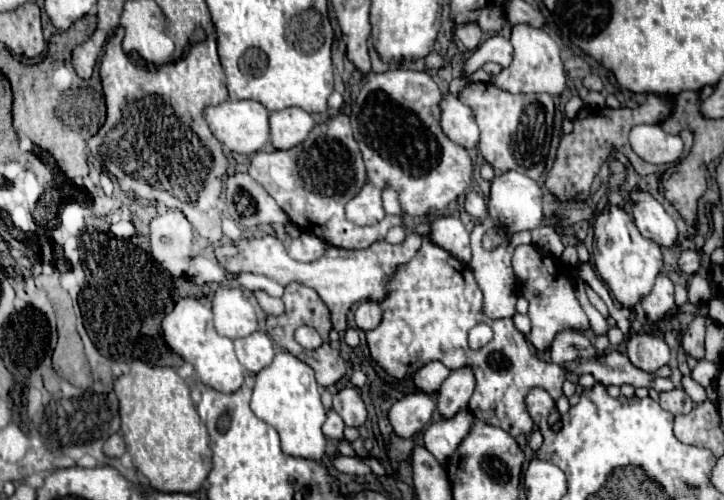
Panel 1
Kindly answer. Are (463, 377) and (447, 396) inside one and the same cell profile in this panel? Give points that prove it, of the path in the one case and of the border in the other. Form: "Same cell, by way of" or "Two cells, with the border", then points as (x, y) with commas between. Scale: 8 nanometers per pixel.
Same cell, by way of (450, 384)

